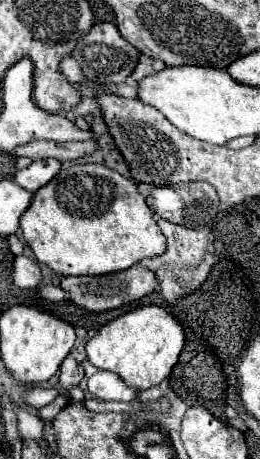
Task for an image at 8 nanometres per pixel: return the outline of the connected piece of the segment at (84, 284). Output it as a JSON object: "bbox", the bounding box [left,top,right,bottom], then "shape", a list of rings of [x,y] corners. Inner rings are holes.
{"bbox":[60,265,156,311],"shape":[[[132,265],[126,271],[120,273],[110,273],[110,275],[98,275],[98,277],[62,277],[60,281],[62,291],[66,291],[68,299],[86,309],[86,311],[106,311],[106,309],[114,309],[120,307],[124,303],[136,301],[144,295],[148,295],[150,291],[154,291],[156,287],[156,277],[150,269],[142,267],[142,265]]]}

